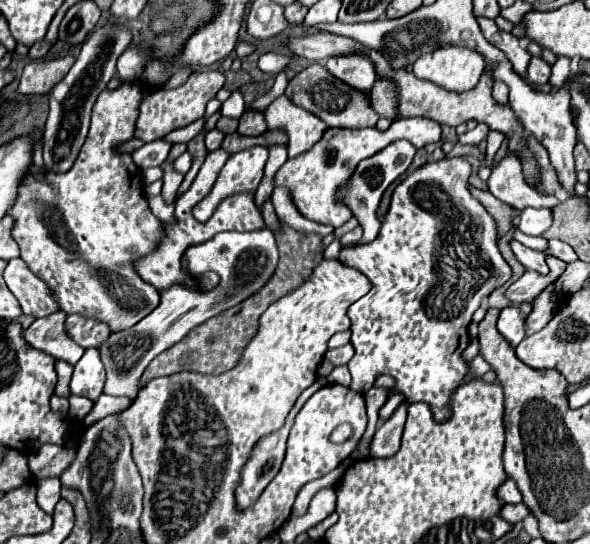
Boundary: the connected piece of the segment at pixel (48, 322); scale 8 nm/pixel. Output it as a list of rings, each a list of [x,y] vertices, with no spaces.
[[[53,313],[49,317],[35,319],[33,325],[27,331],[23,331],[23,339],[33,349],[39,349],[74,366],[83,357],[85,349],[79,347],[73,339],[69,339],[65,331],[65,319],[65,313]]]

